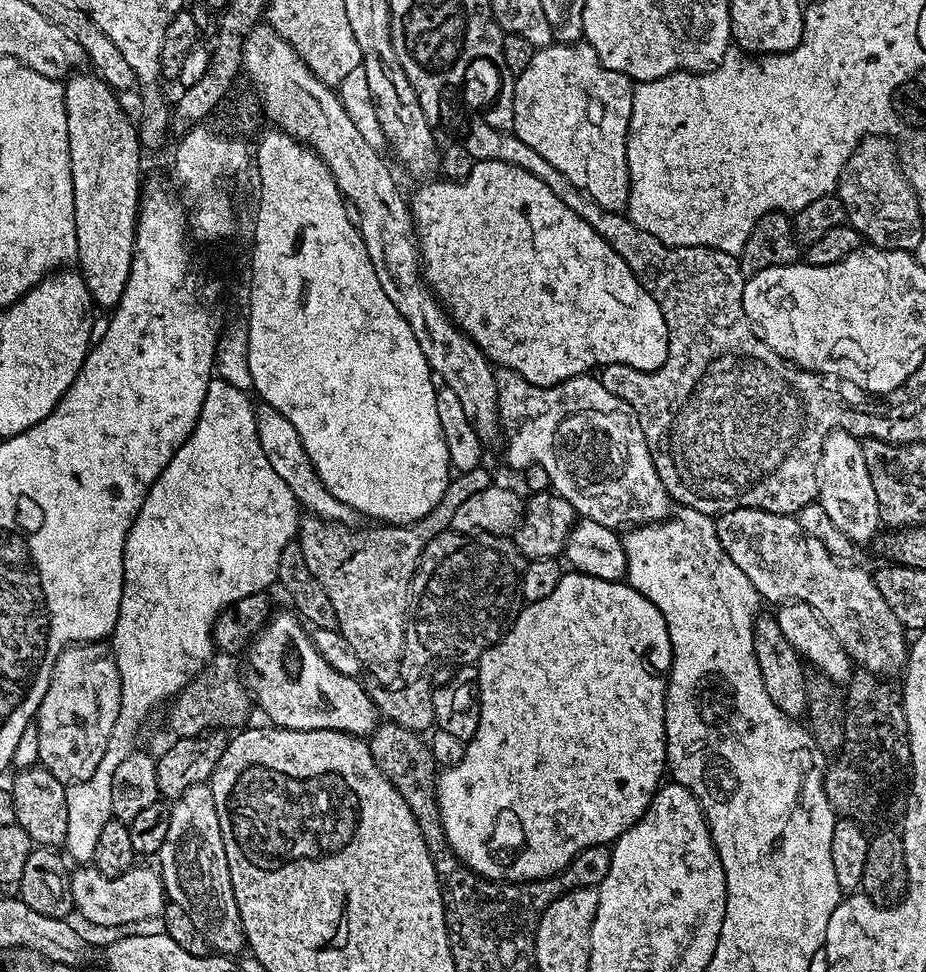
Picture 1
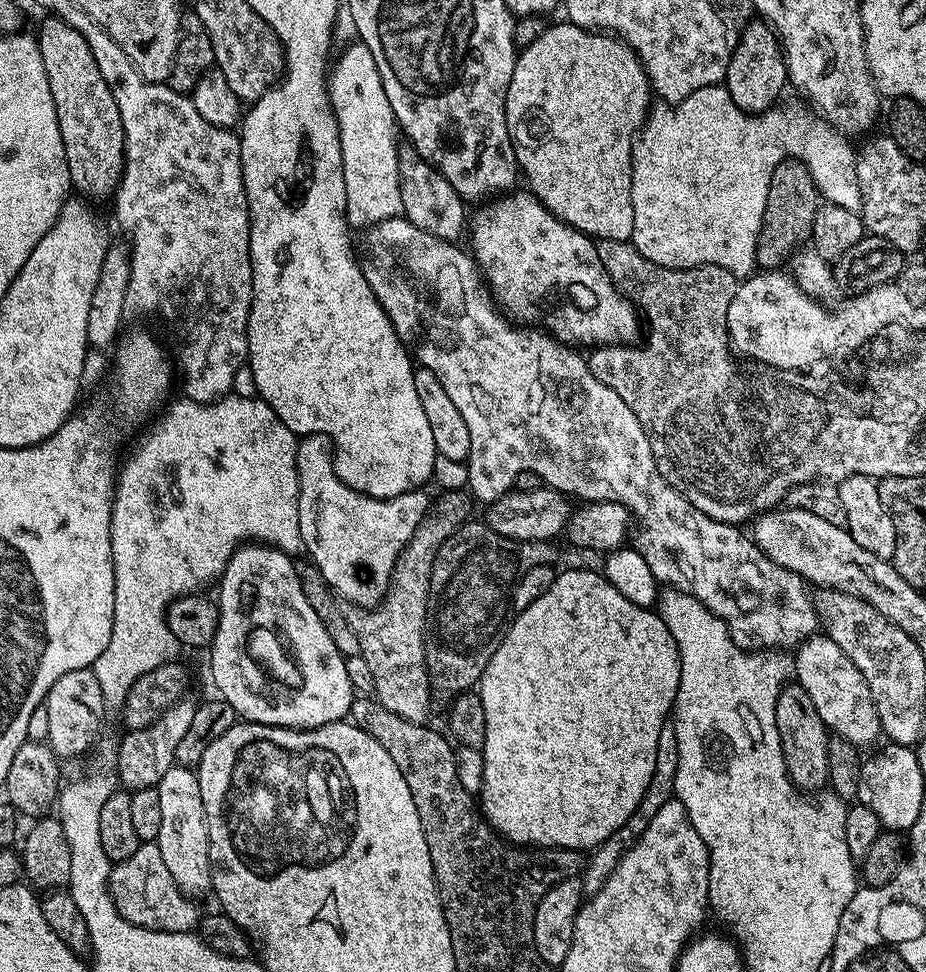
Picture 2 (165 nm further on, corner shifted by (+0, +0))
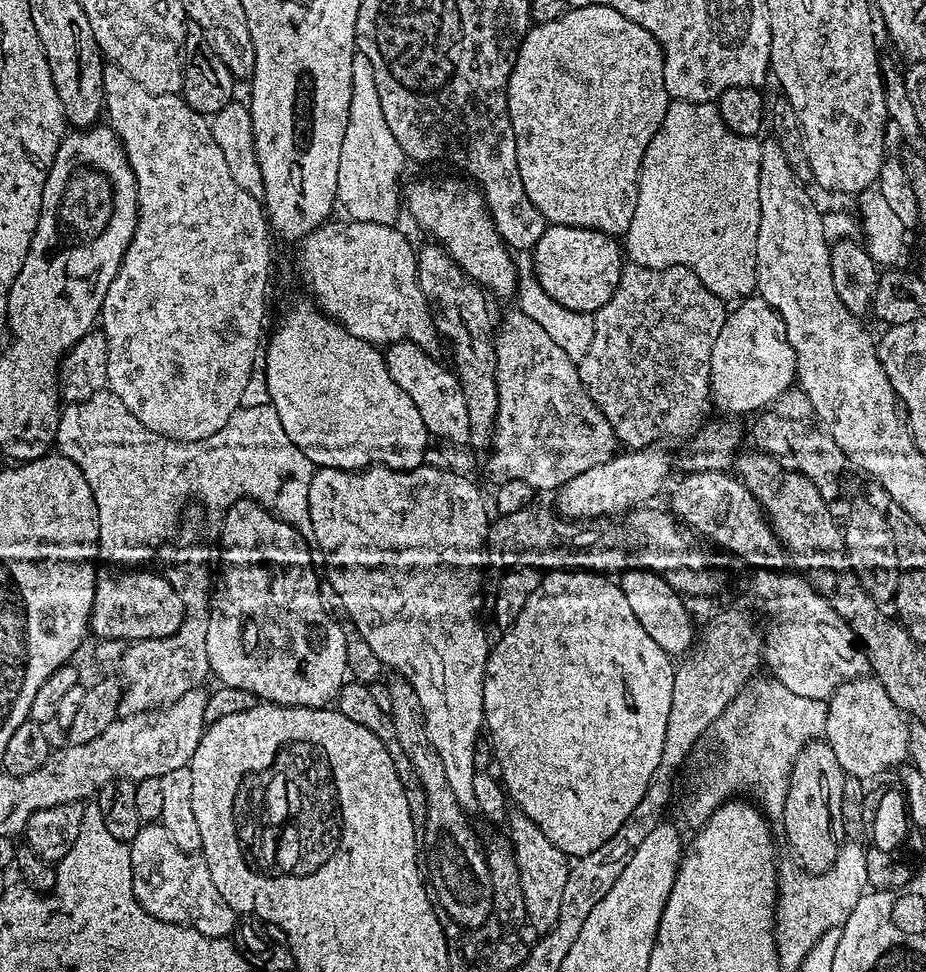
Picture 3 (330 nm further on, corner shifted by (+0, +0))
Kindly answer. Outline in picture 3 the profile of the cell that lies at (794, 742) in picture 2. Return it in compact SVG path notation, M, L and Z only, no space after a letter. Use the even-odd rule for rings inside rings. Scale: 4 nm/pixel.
M811 740L794 758L786 802L784 803L784 840L792 851L797 865L813 874L824 872L834 862L845 839L841 821L841 799L843 782L846 777L834 750L830 750L827 740Z

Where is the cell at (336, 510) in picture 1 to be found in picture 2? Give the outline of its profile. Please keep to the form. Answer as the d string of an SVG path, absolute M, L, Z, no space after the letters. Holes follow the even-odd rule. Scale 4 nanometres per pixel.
M310 432L299 437L296 446L296 469L298 470L298 526L302 526L302 542L304 543L304 552L307 559L315 564L316 569L322 574L322 578L327 582L328 587L341 601L347 602L349 605L371 610L383 600L388 593L388 584L392 581L392 571L398 562L398 558L402 554L402 550L410 542L410 538L414 534L414 530L418 530L418 526L422 522L422 518L427 516L430 511L430 499L428 500L427 491L417 490L415 492L407 492L406 494L398 494L389 500L379 500L378 498L370 498L366 494L362 494L358 490L350 490L350 486L346 486L346 482L342 482L336 473L336 467L332 461L332 439L321 432Z

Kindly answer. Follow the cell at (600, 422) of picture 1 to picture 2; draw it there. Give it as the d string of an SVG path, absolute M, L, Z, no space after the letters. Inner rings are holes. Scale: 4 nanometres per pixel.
M403 215L373 224L371 228L363 233L363 236L364 253L359 253L358 259L366 282L370 282L370 290L374 290L374 298L378 298L382 310L388 315L398 338L408 349L413 361L419 367L430 370L430 374L434 374L434 378L438 378L438 382L442 382L442 387L446 389L446 394L450 394L454 407L458 409L458 414L462 414L462 418L466 421L466 431L470 433L470 454L466 461L466 467L468 467L468 485L466 485L466 488L475 499L477 496L478 499L484 500L483 502L497 500L499 496L504 495L515 485L518 474L522 474L522 470L534 470L534 474L538 474L547 487L554 488L569 497L581 496L579 499L584 502L594 500L618 502L628 508L629 513L634 517L635 523L636 520L640 523L641 532L638 551L642 554L642 558L646 558L646 566L650 566L657 582L670 588L677 588L680 592L698 598L698 602L705 604L710 611L728 625L728 631L731 632L732 639L737 641L741 648L745 650L795 650L800 647L803 640L808 640L817 635L818 629L821 627L820 618L816 615L813 593L811 591L808 593L810 588L803 578L790 570L780 568L770 558L766 558L762 554L762 550L758 550L758 546L753 542L751 535L744 533L743 536L737 525L718 522L714 518L702 514L702 510L695 508L682 493L674 490L674 486L670 486L670 482L666 482L666 478L662 478L662 474L654 462L650 438L638 422L634 410L630 410L630 406L626 406L626 402L622 402L622 398L618 398L618 394L614 394L614 390L610 390L610 386L606 386L602 382L598 382L598 378L594 378L594 374L588 369L587 359L583 355L580 357L576 353L579 351L575 347L552 339L547 331L541 330L539 327L517 327L509 317L505 316L496 307L496 302L492 299L480 275L480 269L476 267L475 259L465 249L464 253L459 248L461 246L459 243L434 238L430 234L418 230L418 226L414 226L410 221L405 220Z

